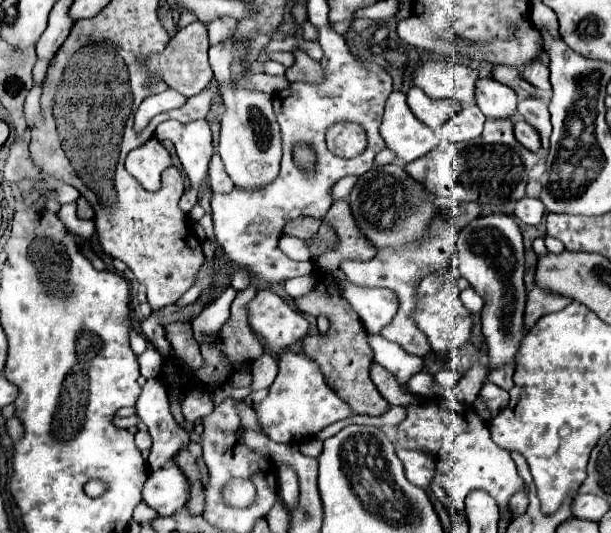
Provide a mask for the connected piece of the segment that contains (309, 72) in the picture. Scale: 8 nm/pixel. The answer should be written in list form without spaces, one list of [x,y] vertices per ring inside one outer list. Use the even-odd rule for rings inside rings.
[[[295,49],[295,65],[287,69],[285,77],[295,83],[295,81],[307,81],[307,83],[321,83],[323,81],[323,71],[319,67],[319,61],[311,59],[307,53]]]

